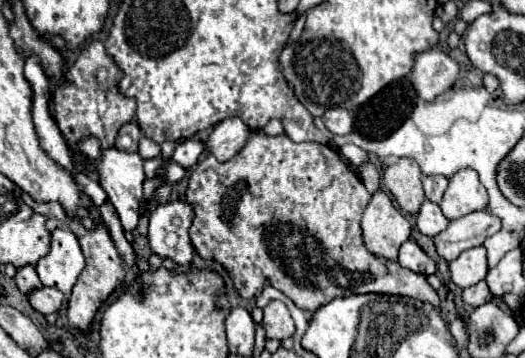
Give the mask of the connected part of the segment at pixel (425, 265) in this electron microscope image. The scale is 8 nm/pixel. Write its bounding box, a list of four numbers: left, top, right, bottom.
[399,239,437,275]

